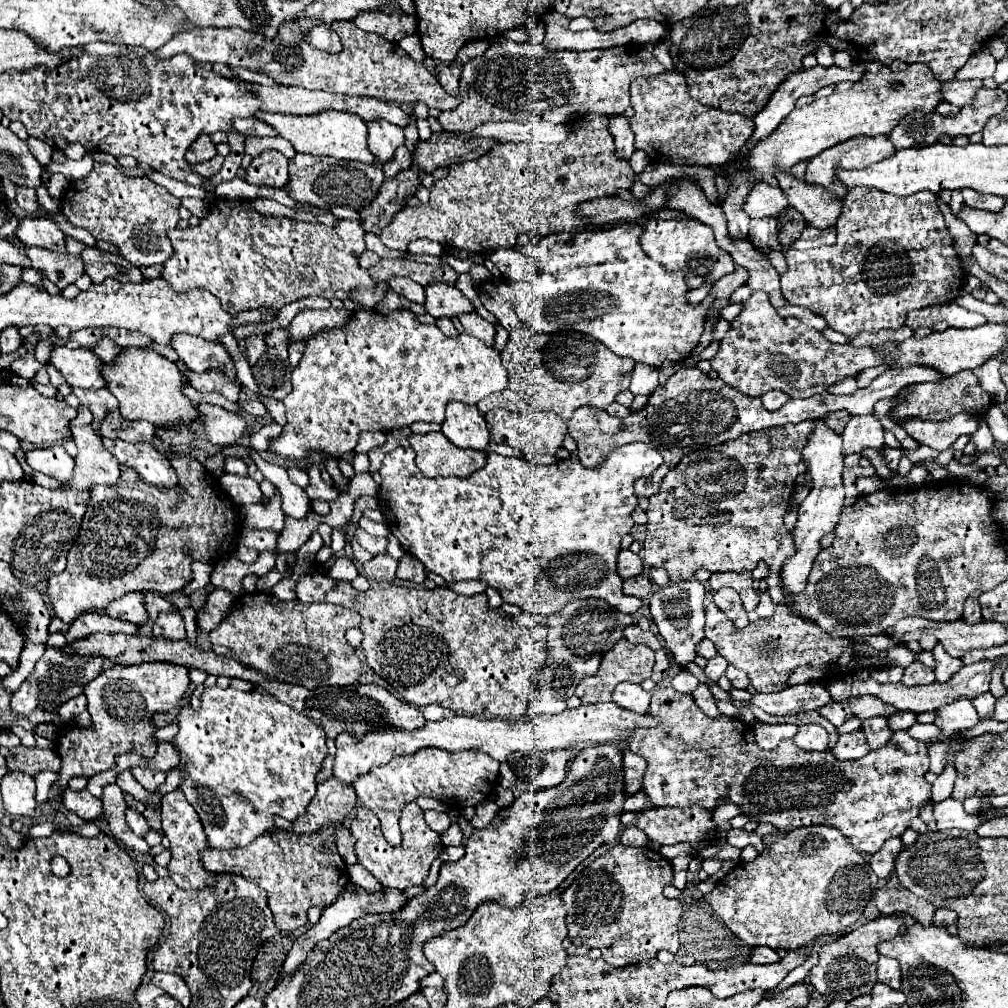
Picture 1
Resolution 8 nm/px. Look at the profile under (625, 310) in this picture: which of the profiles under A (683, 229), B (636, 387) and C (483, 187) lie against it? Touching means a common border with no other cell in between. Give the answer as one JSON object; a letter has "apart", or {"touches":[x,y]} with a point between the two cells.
{"A":{"touches":[659,261]},"B":{"touches":[647,364]},"C":{"touches":[565,232]}}

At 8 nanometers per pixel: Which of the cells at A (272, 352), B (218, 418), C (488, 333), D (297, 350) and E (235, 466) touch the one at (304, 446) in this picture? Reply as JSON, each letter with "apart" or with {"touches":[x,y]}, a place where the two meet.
{"A":{"touches":[290,383]},"B":"apart","C":{"touches":[478,339]},"D":{"touches":[303,354]},"E":"apart"}

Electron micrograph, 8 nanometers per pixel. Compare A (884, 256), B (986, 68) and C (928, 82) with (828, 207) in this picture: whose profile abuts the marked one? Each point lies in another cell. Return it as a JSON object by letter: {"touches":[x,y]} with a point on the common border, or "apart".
{"A":{"touches":[839,214]},"B":"apart","C":{"touches":[781,168]}}

